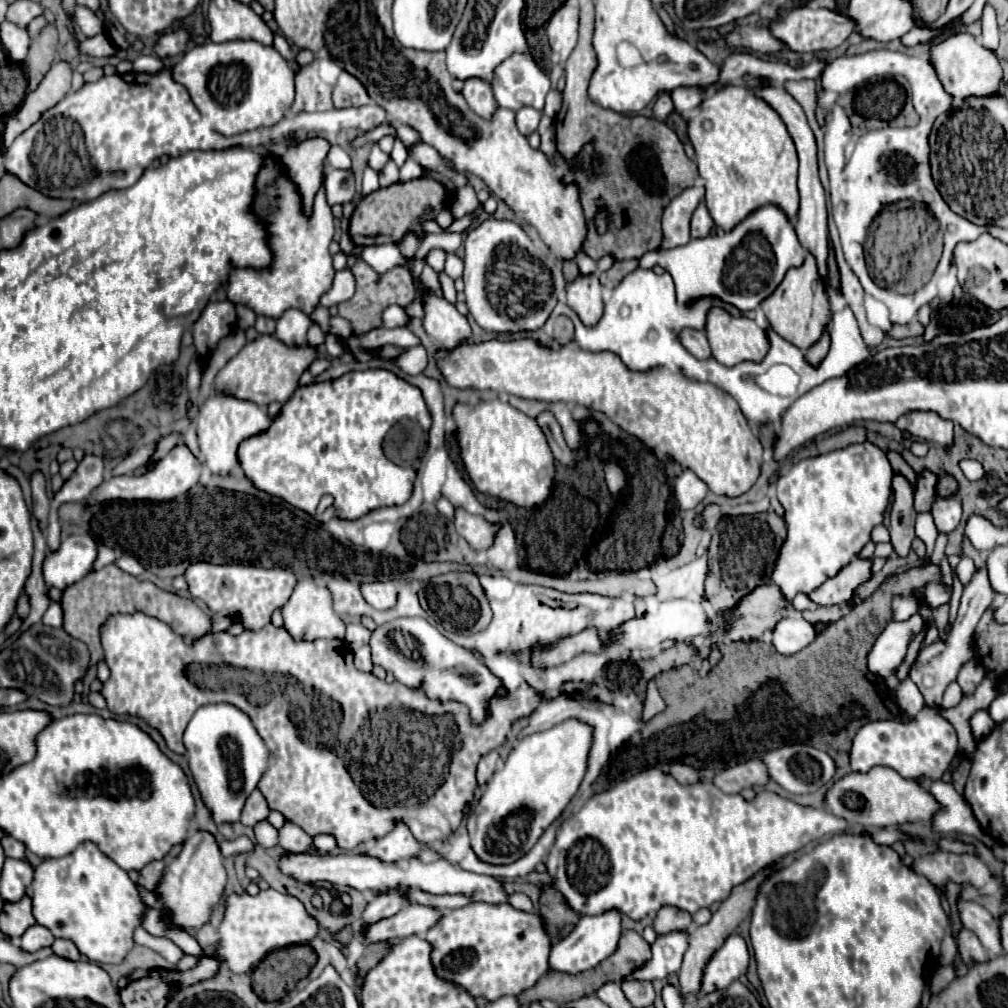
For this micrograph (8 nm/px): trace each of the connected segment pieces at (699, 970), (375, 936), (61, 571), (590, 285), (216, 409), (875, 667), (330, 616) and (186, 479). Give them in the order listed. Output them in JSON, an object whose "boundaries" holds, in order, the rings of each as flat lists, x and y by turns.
{"boundaries":[[[759,872,755,878,751,878,751,882,743,882,743,886,735,886,731,896,725,902,721,902,719,910,713,914,709,924,697,926,697,928,689,930,689,934,687,934,689,948,685,952,683,966,679,970,679,992,681,992,681,996,695,996,695,994,699,994,701,980,703,980,703,968,707,966,707,962,711,960,715,950,719,950,723,946,723,942,735,932,735,928,749,916,749,912,753,908,753,902,755,902,755,890,757,890,757,884,761,880,763,880,763,872]],[[407,904,395,916,385,918,371,926,371,934,367,934,367,942,387,942,395,938,405,938,407,934,425,936,429,928,433,928,443,918,439,908]],[[73,534,63,540,57,552,51,552,43,562,45,582,53,588,65,590,91,572,97,558,97,542,89,534]],[[579,276,575,282,567,284,567,304,577,312,585,326,595,326,603,316,603,286,597,276]],[[211,394,201,406,199,416,197,416,199,450,203,454,207,468,217,476,227,476,233,470,237,470,239,468,239,458,237,458,239,444,255,434,265,432,269,426,271,426,271,418,267,416,265,408,253,402,231,398,229,394]],[[919,614,911,616,907,622,889,622,869,654,869,670,879,676,889,676,897,670,907,654,909,642,921,628,923,618]],[[299,580,293,596,289,598,287,606,281,610,283,614,283,628,289,632,293,640,317,640,317,638,339,638,343,640,345,636,345,624,343,620,335,614,331,606,331,592,325,586,317,586,313,580]],[[175,446,165,458,157,462,157,466,143,476,107,476,103,482,91,492,91,496,83,502,85,506,95,506,107,500,173,500,177,496,183,496,199,482,203,464,189,452,187,446]]]}

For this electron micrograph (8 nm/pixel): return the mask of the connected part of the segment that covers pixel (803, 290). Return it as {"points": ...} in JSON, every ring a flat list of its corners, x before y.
{"points":[[807,254,805,264,801,268,791,268,785,274,783,282,777,286,775,294,771,294,771,298,765,298,761,302,761,308,771,324,771,330,777,332,783,340,795,344,803,352,811,344,815,344,831,322,831,306,829,306,829,298,825,292,825,284,819,278,815,258]]}

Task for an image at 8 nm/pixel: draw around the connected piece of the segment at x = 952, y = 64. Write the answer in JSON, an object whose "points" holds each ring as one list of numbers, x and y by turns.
{"points":[[953,34,941,44,931,46,931,58,945,90,957,100,965,100,969,96,999,96,1003,90,1003,68,997,56,991,50,985,50,971,34]]}

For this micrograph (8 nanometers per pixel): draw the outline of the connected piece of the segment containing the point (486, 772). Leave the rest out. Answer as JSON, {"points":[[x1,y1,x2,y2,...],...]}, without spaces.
{"points":[[491,750,489,754,485,754,477,766,477,782,479,786,483,788,487,784,487,780,493,776,493,770,495,770,495,762,499,760,499,754,495,750]]}

